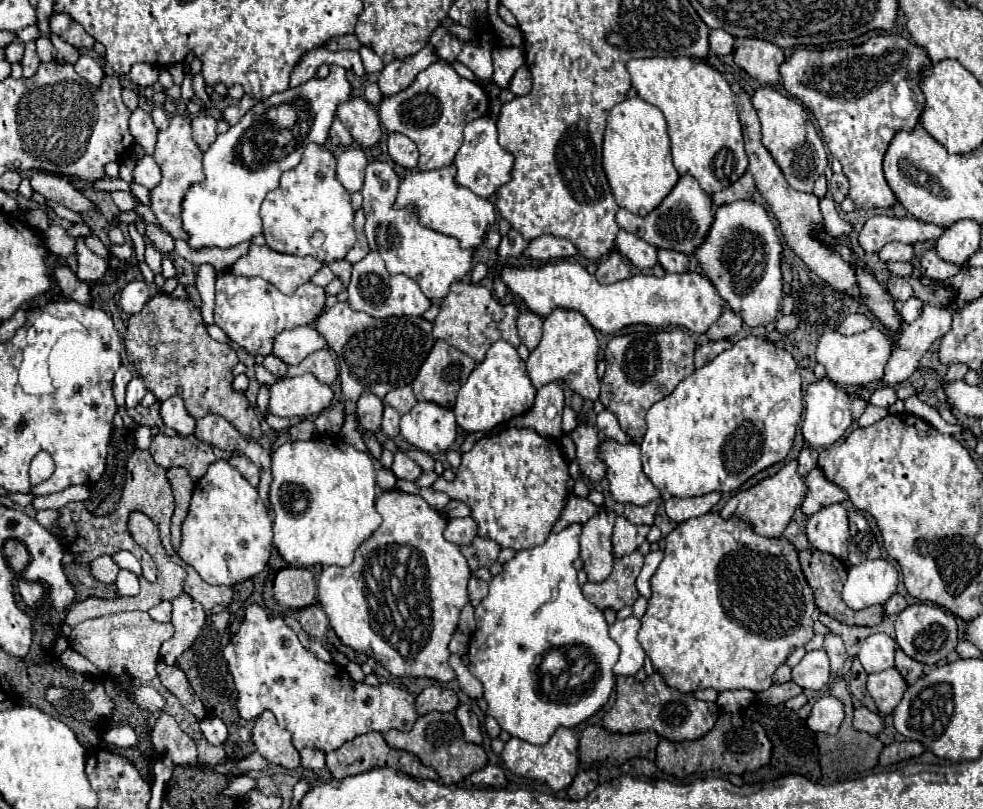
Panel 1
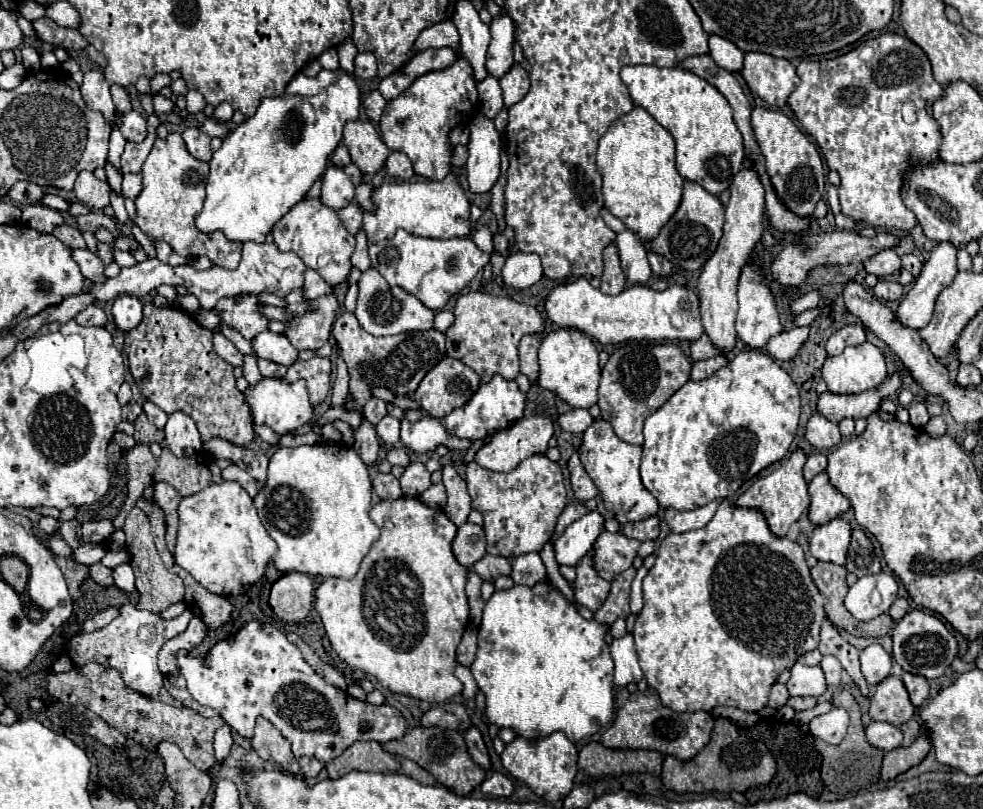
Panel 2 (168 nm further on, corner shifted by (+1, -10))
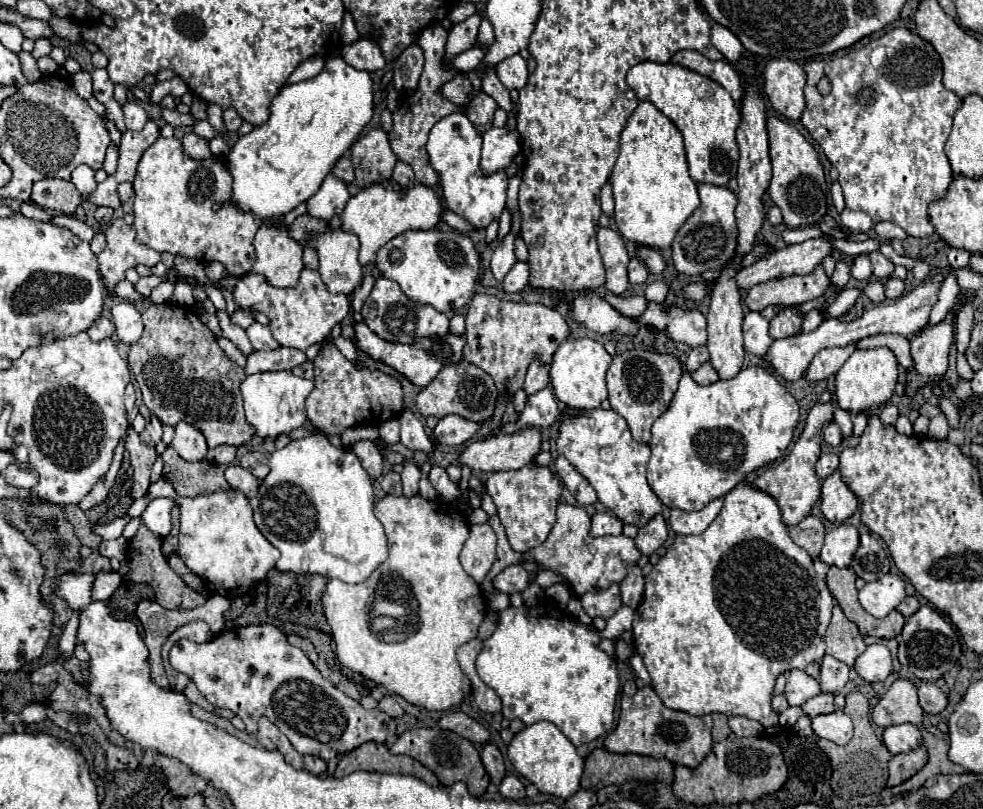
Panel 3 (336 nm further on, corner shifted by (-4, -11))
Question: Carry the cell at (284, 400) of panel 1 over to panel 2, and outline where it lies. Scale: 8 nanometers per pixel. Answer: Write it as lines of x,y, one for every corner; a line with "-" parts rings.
262,378
258,384
248,386
244,390
244,400
250,408
250,414
256,424
266,424
278,434
286,434
294,428
300,428
312,420
314,408
308,402
308,392
306,392
306,382
296,380
296,382
284,382
282,378

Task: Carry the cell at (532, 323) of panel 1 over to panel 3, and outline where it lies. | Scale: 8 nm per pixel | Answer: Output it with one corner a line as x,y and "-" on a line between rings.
533,359
529,369
527,369
527,379
525,379
525,393
533,395
541,389
545,389
549,385
549,367
545,363
541,363
539,359

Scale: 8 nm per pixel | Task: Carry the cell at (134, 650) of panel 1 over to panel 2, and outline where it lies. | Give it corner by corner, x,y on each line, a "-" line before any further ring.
124,604
120,608
120,616
114,618
108,626
94,630
90,634
76,634
74,638
70,638
68,656
76,666
84,666
88,662
108,664
120,672
126,686
148,698
156,698
162,688
162,674
158,670
156,658
158,650
164,646
164,642
184,632
192,616
192,610
184,610
180,616
164,620
160,614
142,610
136,604

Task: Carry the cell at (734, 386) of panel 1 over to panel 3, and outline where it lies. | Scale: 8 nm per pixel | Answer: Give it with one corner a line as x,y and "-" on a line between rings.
763,365
743,367
733,379
717,381
705,387
695,383
685,371
669,409
653,423
651,429
651,459
647,463
649,487
667,507
677,507
683,511
703,509
709,501
725,497
755,469
783,457
793,441
795,427
799,423
799,409
797,399
785,385
779,383
777,375

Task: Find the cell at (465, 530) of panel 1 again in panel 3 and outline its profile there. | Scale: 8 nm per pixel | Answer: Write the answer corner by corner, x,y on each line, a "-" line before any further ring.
489,523
471,525
469,539
465,541
461,551
461,567
477,583
483,583
485,575
489,573
495,561
495,543
497,543
497,537

